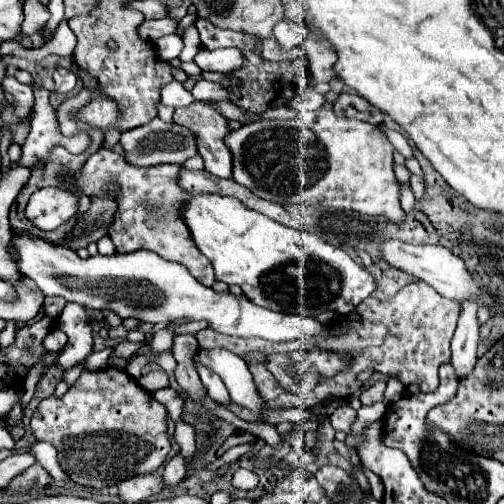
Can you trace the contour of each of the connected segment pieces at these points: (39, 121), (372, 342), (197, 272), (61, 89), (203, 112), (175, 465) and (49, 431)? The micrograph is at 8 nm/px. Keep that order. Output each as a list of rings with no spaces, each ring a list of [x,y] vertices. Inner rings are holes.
[[[38,85],[32,87],[35,98],[32,110],[32,130],[26,142],[22,144],[22,156],[18,162],[22,166],[26,164],[28,168],[32,168],[44,162],[44,158],[48,158],[52,148],[58,145],[66,146],[72,154],[80,154],[88,146],[88,136],[80,132],[74,138],[63,137],[58,129],[56,111],[49,103],[52,92]]]
[[[418,280],[418,282],[404,286],[392,300],[376,300],[372,296],[366,298],[350,316],[344,318],[344,324],[362,326],[362,328],[352,328],[352,332],[348,332],[348,336],[340,336],[340,340],[328,340],[320,344],[306,342],[306,340],[298,340],[292,344],[264,344],[264,340],[240,340],[234,336],[218,334],[210,328],[196,332],[196,340],[202,350],[226,348],[242,358],[250,352],[260,352],[266,358],[270,358],[270,354],[290,354],[294,350],[312,350],[312,348],[350,352],[354,358],[350,368],[344,370],[344,376],[320,380],[320,384],[316,384],[314,388],[314,400],[310,396],[306,398],[290,390],[284,390],[274,378],[274,374],[268,370],[268,366],[262,366],[260,362],[252,362],[252,360],[248,362],[248,368],[254,376],[256,390],[260,398],[264,400],[266,408],[280,410],[280,408],[300,406],[300,408],[310,410],[316,402],[322,402],[324,398],[332,394],[346,394],[352,386],[356,386],[356,376],[366,368],[374,368],[375,371],[386,376],[398,374],[406,386],[418,384],[422,392],[434,392],[438,388],[438,368],[450,360],[450,340],[456,330],[458,316],[460,316],[460,304],[456,300],[440,296],[430,284]]]
[[[100,148],[92,154],[80,168],[78,182],[84,184],[84,194],[94,194],[98,198],[112,198],[118,208],[114,212],[112,224],[108,226],[108,236],[116,244],[118,254],[128,254],[136,250],[152,250],[162,258],[180,262],[188,268],[188,272],[206,286],[214,284],[214,268],[210,260],[188,240],[188,232],[184,232],[184,224],[176,220],[176,208],[188,196],[176,184],[178,164],[158,164],[158,166],[132,166],[122,156]],[[156,204],[156,212],[146,212],[146,206]]]
[[[66,69],[56,70],[56,85],[53,88],[54,92],[66,94],[70,92],[77,83],[76,75]]]
[[[194,100],[190,106],[176,108],[174,122],[196,134],[198,154],[202,154],[208,172],[218,178],[232,178],[232,154],[224,142],[230,126],[212,102]]]
[[[176,454],[168,464],[166,464],[166,470],[164,470],[164,482],[166,486],[174,486],[178,484],[182,478],[186,476],[186,462],[184,462],[184,456],[182,454]]]
[[[108,366],[96,372],[82,372],[82,376],[62,398],[50,396],[42,400],[30,420],[30,428],[36,440],[50,442],[58,450],[58,462],[74,482],[92,488],[106,488],[130,476],[152,473],[165,462],[171,450],[166,422],[168,410],[164,404],[156,402],[152,394],[124,370]]]

